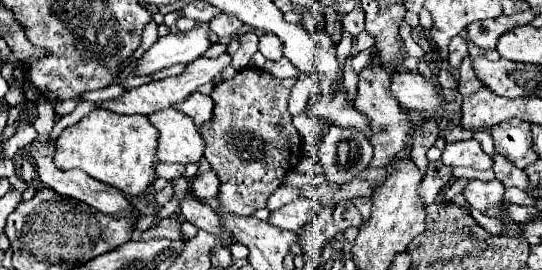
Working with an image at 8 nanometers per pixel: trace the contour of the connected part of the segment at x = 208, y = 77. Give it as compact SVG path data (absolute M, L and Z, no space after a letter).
M228 53L216 57L216 59L206 59L206 57L200 57L196 59L194 63L188 63L184 73L178 75L178 77L166 77L162 81L156 81L156 83L148 83L148 85L140 85L140 87L134 87L134 89L126 89L120 97L116 99L108 99L108 101L102 101L100 107L106 109L106 111L112 111L112 113L118 113L118 115L152 115L156 111L162 111L162 109L168 109L172 107L174 103L180 103L184 101L190 93L194 93L200 85L204 83L210 83L214 81L220 71L230 65L232 57Z

